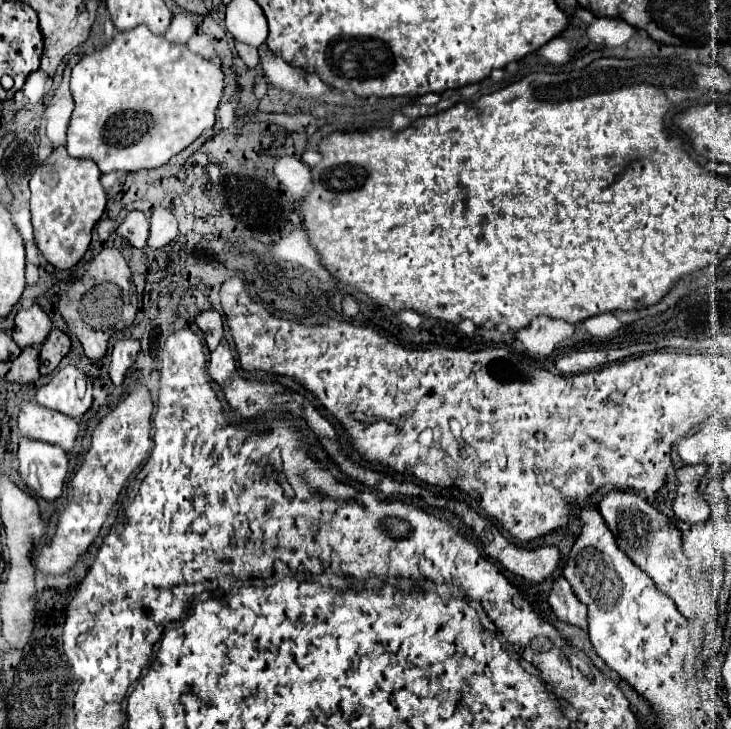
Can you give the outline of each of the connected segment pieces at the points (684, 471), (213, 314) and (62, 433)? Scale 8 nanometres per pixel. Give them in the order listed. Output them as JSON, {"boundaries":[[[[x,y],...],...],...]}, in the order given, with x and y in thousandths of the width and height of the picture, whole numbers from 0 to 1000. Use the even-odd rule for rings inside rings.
{"boundaries":[[[[934,639],[923,647],[926,669],[923,669],[923,686],[921,686],[921,702],[929,713],[940,719],[956,719],[967,716],[970,711],[970,694],[964,683],[953,675],[953,667],[964,650],[967,639]]],[[[289,422],[289,425],[280,425],[280,428],[269,431],[267,442],[278,453],[286,480],[294,480],[300,466],[305,464],[305,436],[302,436],[302,431]]],[[[40,549],[29,557],[23,576],[26,576],[26,593],[31,598],[81,609],[92,620],[100,615],[108,593],[108,582],[100,573],[81,568],[78,562],[51,557],[48,549]]]]}

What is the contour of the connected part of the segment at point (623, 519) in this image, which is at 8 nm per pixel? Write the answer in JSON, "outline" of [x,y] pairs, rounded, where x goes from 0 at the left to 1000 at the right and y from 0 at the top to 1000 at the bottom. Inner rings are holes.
{"outline":[[[836,672],[819,689],[819,702],[828,711],[833,727],[839,730],[844,749],[877,779],[882,782],[899,807],[912,815],[929,840],[943,850],[967,850],[975,826],[970,820],[956,823],[951,815],[951,798],[940,790],[940,765],[932,757],[932,730],[918,719],[918,713],[899,702],[891,691],[869,678]]]}

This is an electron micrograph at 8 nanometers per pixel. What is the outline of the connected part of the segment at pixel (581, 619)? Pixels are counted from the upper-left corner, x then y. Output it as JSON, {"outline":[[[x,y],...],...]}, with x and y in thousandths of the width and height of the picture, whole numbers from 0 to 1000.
{"outline":[[[770,790],[756,798],[756,807],[751,812],[751,829],[762,848],[792,861],[803,861],[803,834],[792,826],[787,809]]]}

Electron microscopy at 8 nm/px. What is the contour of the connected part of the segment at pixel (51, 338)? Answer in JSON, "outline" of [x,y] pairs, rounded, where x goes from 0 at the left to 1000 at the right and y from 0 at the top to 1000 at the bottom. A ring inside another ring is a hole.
{"outline":[[[70,453],[70,458],[56,472],[56,494],[64,494],[67,502],[56,502],[56,513],[70,513],[81,494],[94,483],[94,461],[86,453]]]}

